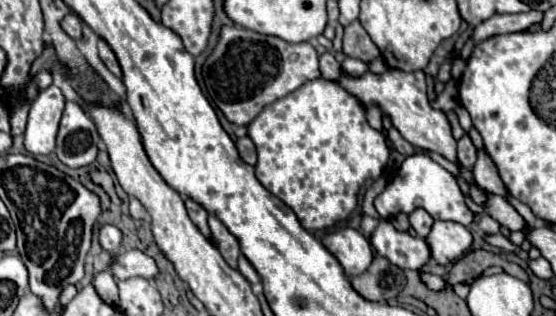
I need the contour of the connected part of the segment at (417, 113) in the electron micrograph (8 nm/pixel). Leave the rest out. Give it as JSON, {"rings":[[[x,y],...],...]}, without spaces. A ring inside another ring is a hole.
{"rings":[[[387,68],[385,74],[377,76],[377,74],[363,74],[359,78],[349,78],[349,76],[341,76],[339,84],[351,92],[353,96],[357,96],[363,106],[369,106],[373,102],[377,102],[381,106],[381,110],[391,118],[393,126],[401,132],[401,136],[411,142],[417,148],[423,150],[433,150],[441,156],[445,156],[447,160],[455,163],[459,168],[461,178],[465,178],[469,184],[475,184],[473,172],[462,167],[457,158],[457,144],[455,138],[451,136],[451,126],[447,116],[441,110],[433,110],[427,97],[426,76],[423,72],[401,72],[401,70],[391,70]]]}

